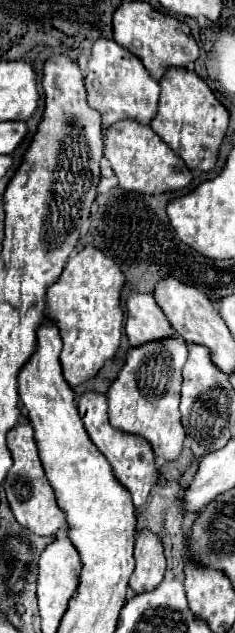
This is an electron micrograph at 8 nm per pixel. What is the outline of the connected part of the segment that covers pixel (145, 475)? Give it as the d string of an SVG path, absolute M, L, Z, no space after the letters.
M87 391L83 397L79 397L79 413L81 413L81 419L85 423L85 429L87 429L89 437L91 437L91 441L99 447L99 451L111 463L117 481L123 483L131 491L133 505L141 507L141 505L145 505L153 485L159 481L159 471L155 467L153 449L151 449L149 443L145 443L143 437L137 437L137 435L131 435L131 433L123 433L123 431L117 431L115 427L111 427L107 409L109 409L107 397L97 395L95 391Z

